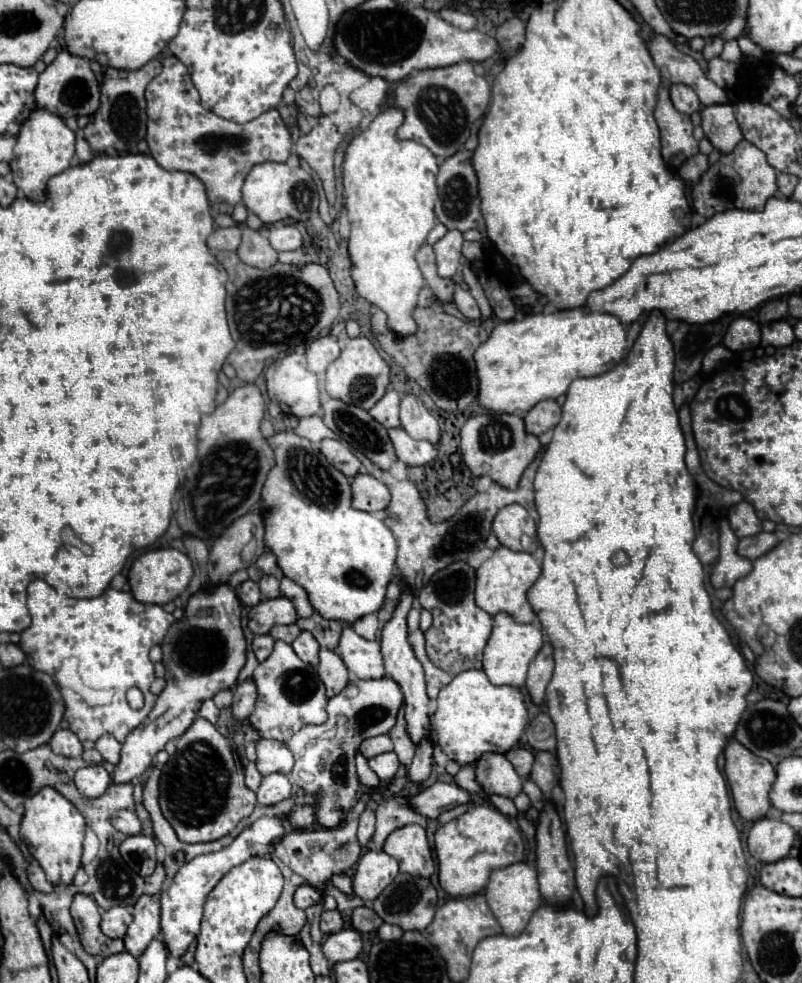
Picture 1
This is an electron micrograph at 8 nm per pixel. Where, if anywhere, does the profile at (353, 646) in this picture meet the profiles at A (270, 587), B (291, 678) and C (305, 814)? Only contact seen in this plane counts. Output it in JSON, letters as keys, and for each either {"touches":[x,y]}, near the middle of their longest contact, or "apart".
{"A":"apart","B":"apart","C":"apart"}

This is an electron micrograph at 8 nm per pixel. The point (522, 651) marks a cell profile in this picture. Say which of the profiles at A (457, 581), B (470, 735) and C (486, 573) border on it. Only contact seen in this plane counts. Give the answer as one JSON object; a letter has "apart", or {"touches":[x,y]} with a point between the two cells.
{"A":{"touches":[486,643]},"B":{"touches":[496,684]},"C":{"touches":[511,617]}}

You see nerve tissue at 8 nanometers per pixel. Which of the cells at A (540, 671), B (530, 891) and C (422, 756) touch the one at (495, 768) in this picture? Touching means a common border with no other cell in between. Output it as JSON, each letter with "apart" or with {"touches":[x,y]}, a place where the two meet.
{"A":"apart","B":"apart","C":"apart"}

